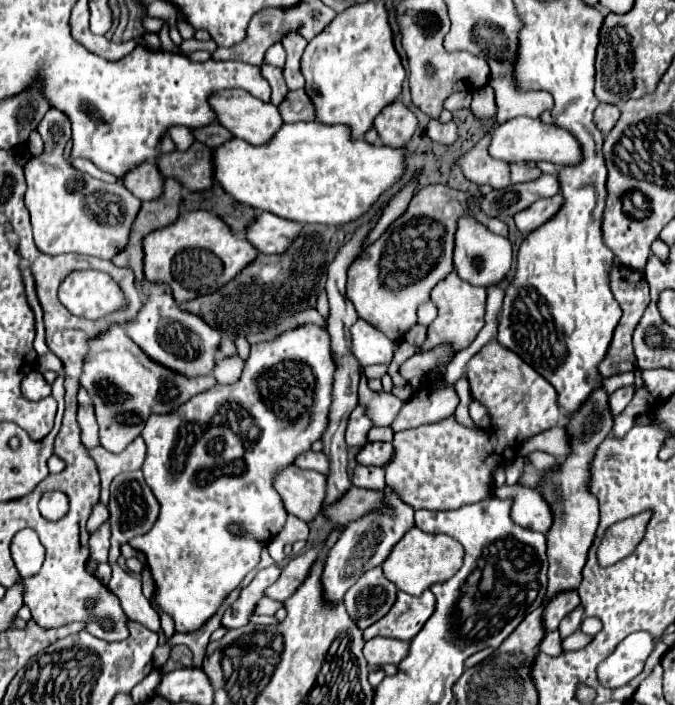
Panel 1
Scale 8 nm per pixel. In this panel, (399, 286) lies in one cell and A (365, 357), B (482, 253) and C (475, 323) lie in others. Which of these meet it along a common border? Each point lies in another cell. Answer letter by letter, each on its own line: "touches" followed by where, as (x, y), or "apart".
A: touches (378, 329)
B: touches (453, 238)
C: touches (437, 283)

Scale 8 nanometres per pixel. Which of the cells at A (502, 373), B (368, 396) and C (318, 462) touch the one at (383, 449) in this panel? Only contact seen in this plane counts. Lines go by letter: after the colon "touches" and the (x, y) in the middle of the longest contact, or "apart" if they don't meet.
A: touches (391, 454)
B: apart
C: apart

